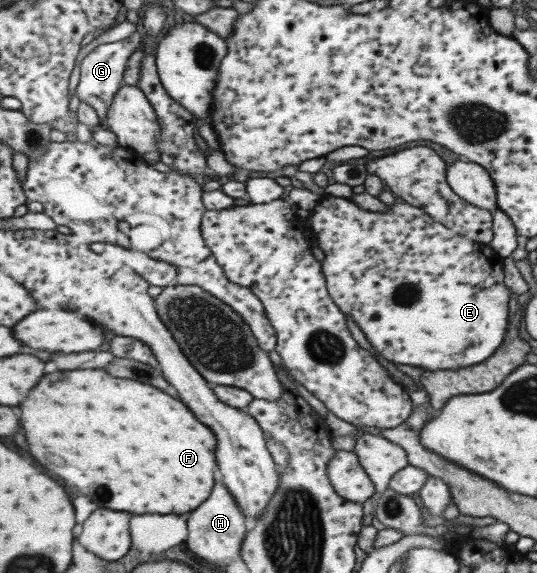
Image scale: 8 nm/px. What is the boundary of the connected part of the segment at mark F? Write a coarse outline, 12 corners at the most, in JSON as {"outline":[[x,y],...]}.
{"outline":[[102,370],[44,374],[28,452],[96,506],[186,514],[210,428]]}

